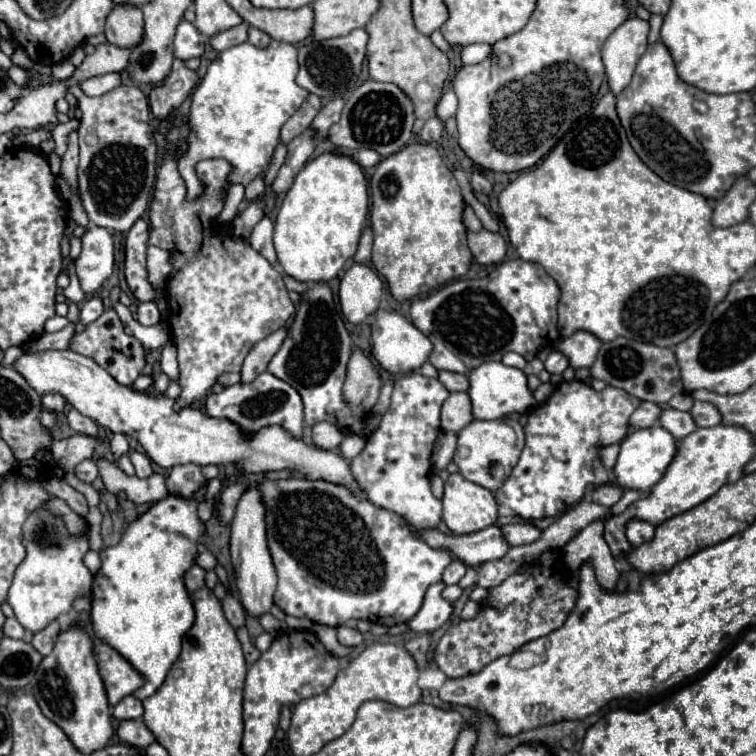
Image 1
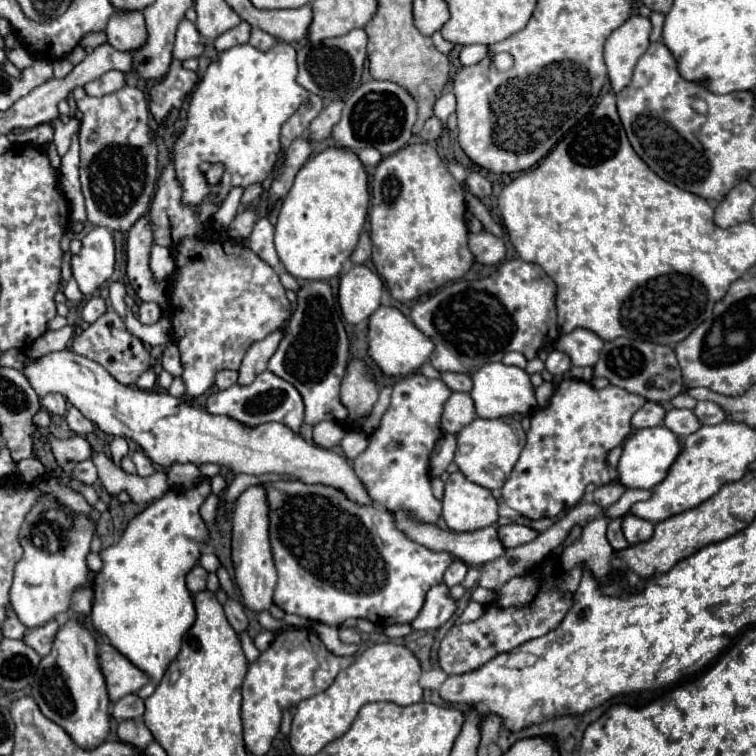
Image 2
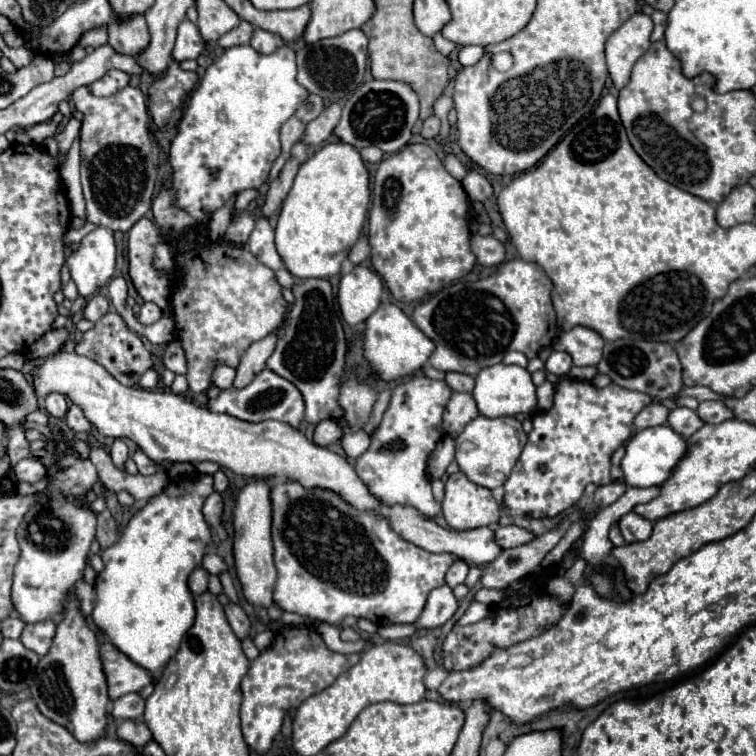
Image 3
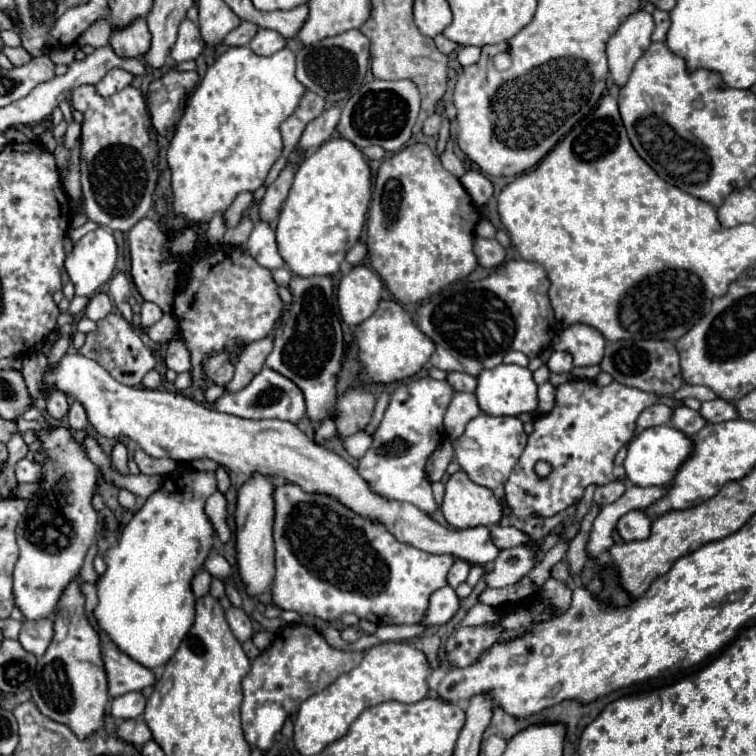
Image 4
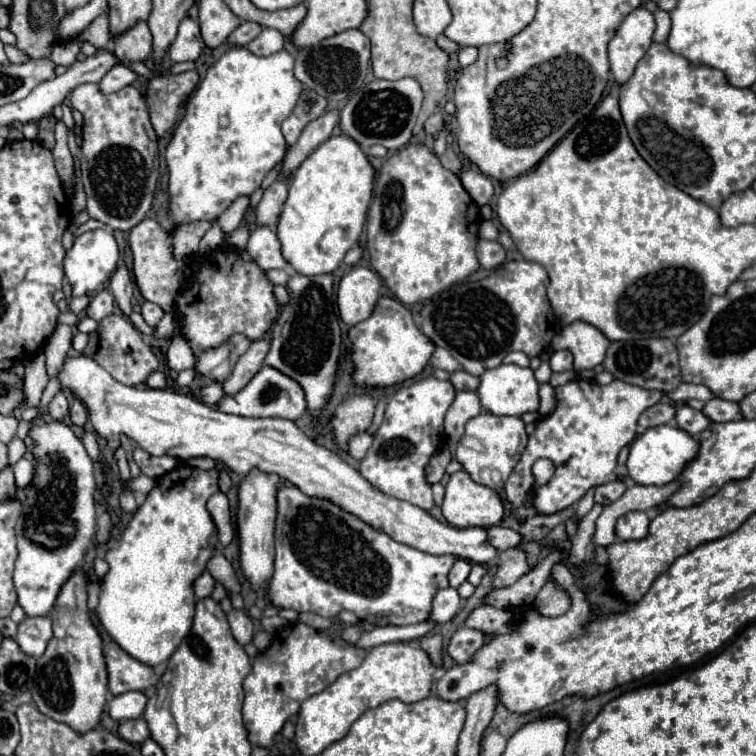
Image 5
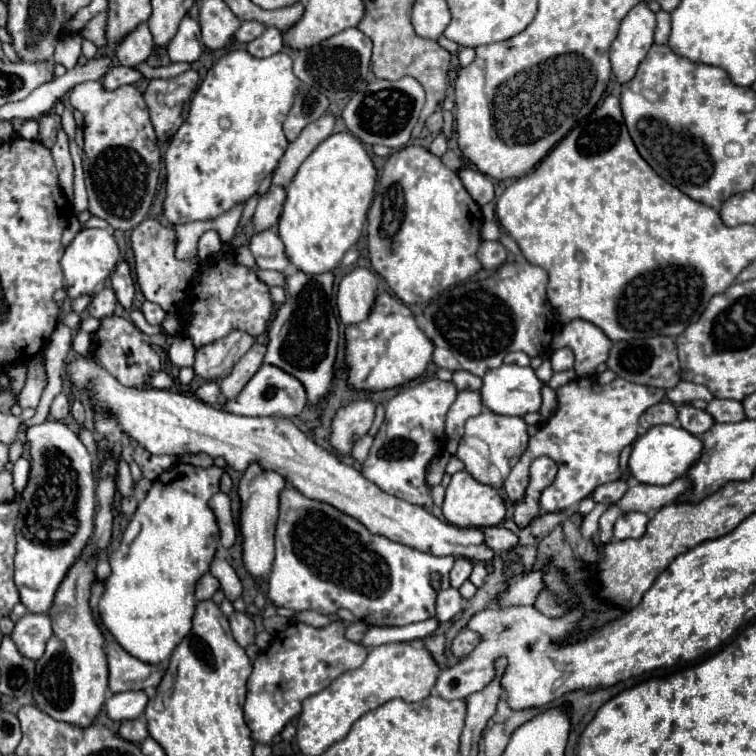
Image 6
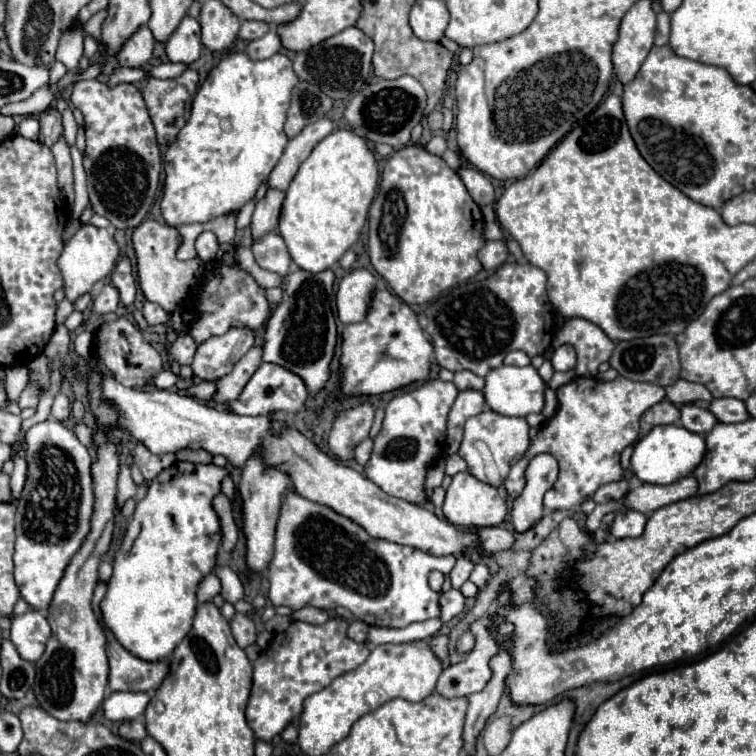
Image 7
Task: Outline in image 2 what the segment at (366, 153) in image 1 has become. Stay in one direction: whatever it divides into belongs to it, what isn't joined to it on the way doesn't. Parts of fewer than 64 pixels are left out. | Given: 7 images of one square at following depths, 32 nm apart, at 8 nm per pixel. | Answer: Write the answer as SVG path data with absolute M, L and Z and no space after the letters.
M362 148L360 152L356 152L362 160L364 166L370 166L370 164L378 164L382 160L382 154L376 150L376 148Z

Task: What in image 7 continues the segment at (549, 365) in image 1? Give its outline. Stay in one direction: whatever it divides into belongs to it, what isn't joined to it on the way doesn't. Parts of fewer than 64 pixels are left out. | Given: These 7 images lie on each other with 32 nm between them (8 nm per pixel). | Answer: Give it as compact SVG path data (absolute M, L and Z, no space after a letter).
M564 344L564 346L556 348L554 356L552 356L552 366L558 372L574 370L576 368L576 350L570 344Z

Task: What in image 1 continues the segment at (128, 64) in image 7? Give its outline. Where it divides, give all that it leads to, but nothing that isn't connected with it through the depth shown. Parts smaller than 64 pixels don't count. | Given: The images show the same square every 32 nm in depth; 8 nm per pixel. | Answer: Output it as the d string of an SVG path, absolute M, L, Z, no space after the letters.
M114 6L106 20L106 38L118 48L134 48L144 38L142 10L136 6Z

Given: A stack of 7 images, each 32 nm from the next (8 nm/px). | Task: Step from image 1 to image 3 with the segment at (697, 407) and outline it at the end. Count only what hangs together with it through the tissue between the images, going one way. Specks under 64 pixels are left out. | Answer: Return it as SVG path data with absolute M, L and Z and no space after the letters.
M700 402L698 406L698 416L706 424L720 424L724 420L734 418L734 412L724 404L724 402Z

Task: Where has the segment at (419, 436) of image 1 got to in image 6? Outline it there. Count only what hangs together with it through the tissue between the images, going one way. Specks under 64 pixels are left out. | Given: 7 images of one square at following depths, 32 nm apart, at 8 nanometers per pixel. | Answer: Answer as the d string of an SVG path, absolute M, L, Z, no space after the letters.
M426 378L414 386L404 386L388 404L386 418L374 438L362 474L386 494L418 506L432 506L431 489L426 484L426 466L442 452L444 420L456 400L456 386L438 378Z

